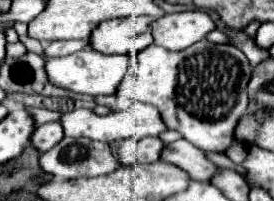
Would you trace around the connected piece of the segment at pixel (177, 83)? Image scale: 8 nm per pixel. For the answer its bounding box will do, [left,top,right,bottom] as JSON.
[117,41,249,153]

